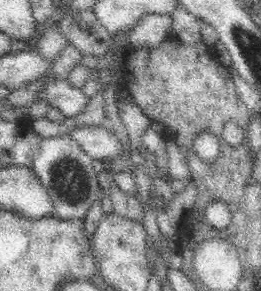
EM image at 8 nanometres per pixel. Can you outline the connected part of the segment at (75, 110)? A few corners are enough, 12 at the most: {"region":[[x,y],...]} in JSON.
{"region":[[51,77],[38,79],[37,91],[48,107],[79,118],[86,95],[67,78]]}

